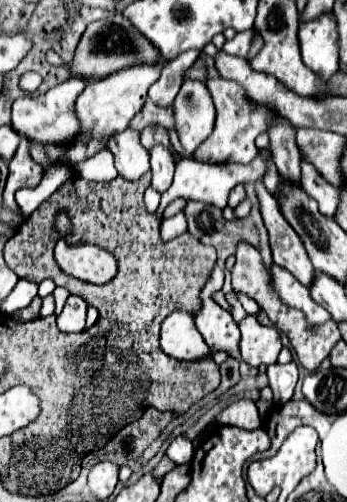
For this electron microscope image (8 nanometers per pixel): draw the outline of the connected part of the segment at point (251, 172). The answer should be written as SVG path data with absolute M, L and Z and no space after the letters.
M257 156L251 164L243 166L243 164L209 164L209 162L197 162L193 158L183 158L177 164L175 170L175 180L171 184L171 188L167 192L163 192L161 204L157 208L157 216L163 218L163 210L167 208L167 204L171 204L175 198L187 198L187 200L201 200L207 204L215 204L219 208L227 206L227 194L229 190L239 184L239 182L251 182L257 180L265 174L265 160L261 156Z

